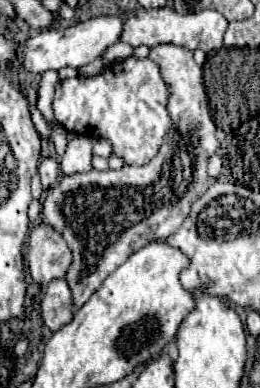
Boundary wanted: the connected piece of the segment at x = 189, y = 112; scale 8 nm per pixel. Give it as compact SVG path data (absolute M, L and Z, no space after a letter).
M170 43L152 47L148 57L160 67L160 75L170 93L168 111L174 121L174 127L178 129L172 129L170 135L166 135L158 155L150 163L142 167L124 165L118 171L110 171L110 169L108 171L86 171L86 173L74 173L74 175L62 177L58 183L54 183L48 189L46 199L42 203L42 221L52 225L66 239L72 251L72 257L74 257L66 273L66 281L72 291L74 311L78 311L92 297L92 293L102 285L102 281L120 263L124 263L134 251L148 245L148 241L154 237L166 237L174 233L180 227L182 219L186 219L186 215L190 213L190 205L200 195L206 193L208 183L210 183L208 173L206 173L206 163L208 163L208 157L218 151L220 143L214 135L216 125L212 123L208 115L208 97L204 91L202 67L194 61L188 49L170 45Z

